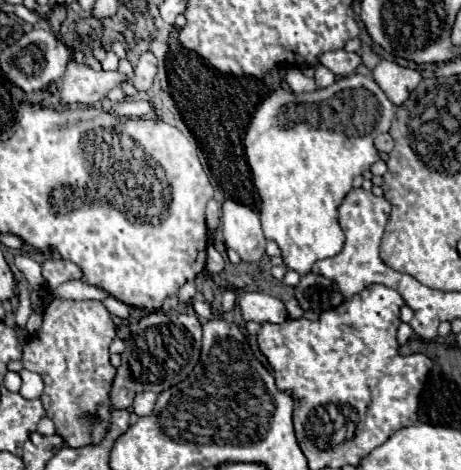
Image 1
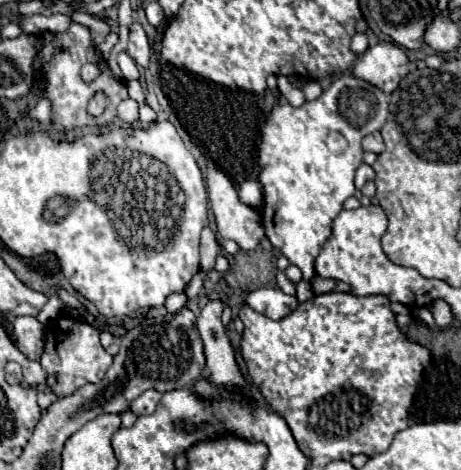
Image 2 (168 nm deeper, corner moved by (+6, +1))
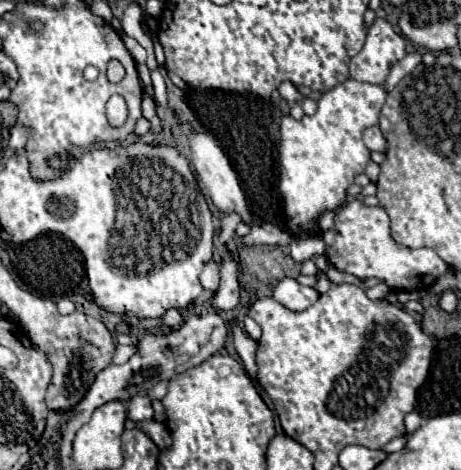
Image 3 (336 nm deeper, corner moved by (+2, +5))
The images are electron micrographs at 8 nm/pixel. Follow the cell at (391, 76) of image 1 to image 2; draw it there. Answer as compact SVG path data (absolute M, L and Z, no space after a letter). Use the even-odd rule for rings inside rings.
M384 41L368 47L366 53L356 59L354 75L390 95L408 75L408 57L398 45Z

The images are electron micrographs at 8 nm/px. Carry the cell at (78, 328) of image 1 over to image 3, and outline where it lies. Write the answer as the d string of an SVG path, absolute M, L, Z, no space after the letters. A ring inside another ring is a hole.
M118 345L114 353L114 363L126 363L132 357L132 353L136 353L136 345L126 345L126 347Z

